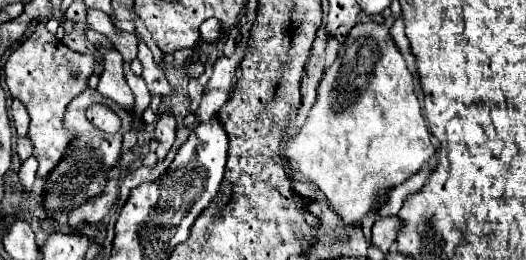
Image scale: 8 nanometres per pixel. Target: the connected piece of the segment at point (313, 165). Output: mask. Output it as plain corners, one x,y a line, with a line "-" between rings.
388,16
384,24
358,22
350,30
340,46
338,58
320,80
318,98
308,112
306,122
284,144
284,156
290,158
292,168
318,184
326,194
330,208
348,224
360,224
368,212
384,206
382,194
404,184
404,180
414,170
420,170
420,166
436,152
414,90
414,76
390,38
390,24
394,24
392,16

